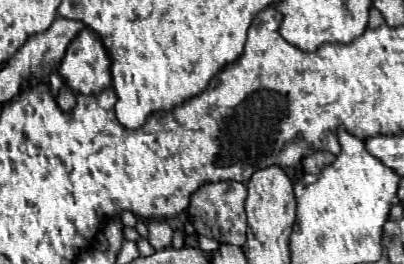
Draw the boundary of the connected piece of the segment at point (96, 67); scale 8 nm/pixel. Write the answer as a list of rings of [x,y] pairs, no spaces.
[[[84,27],[66,49],[58,73],[72,93],[100,93],[110,87],[110,57],[100,39]]]

